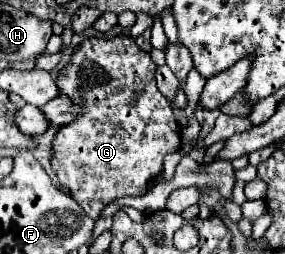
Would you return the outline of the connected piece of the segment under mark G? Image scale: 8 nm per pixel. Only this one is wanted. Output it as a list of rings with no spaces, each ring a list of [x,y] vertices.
[[[119,35],[115,39],[85,39],[71,55],[71,61],[69,65],[61,71],[59,79],[57,79],[57,87],[61,93],[69,95],[73,99],[75,105],[81,105],[85,107],[85,113],[81,113],[75,121],[71,121],[69,125],[61,127],[61,131],[55,135],[55,141],[53,141],[53,169],[59,177],[59,183],[69,187],[69,193],[73,195],[73,199],[85,209],[85,213],[91,217],[91,219],[99,219],[101,217],[101,211],[105,205],[109,205],[111,201],[119,199],[119,197],[127,197],[127,195],[145,195],[147,193],[147,183],[151,181],[151,177],[155,177],[161,169],[163,169],[163,157],[167,153],[175,153],[179,147],[181,147],[181,127],[173,115],[173,109],[171,105],[167,103],[167,99],[159,93],[157,85],[155,85],[155,71],[157,71],[157,65],[153,63],[151,55],[145,53],[143,49],[137,47],[137,43],[131,39],[131,37],[125,37],[125,35]]]

